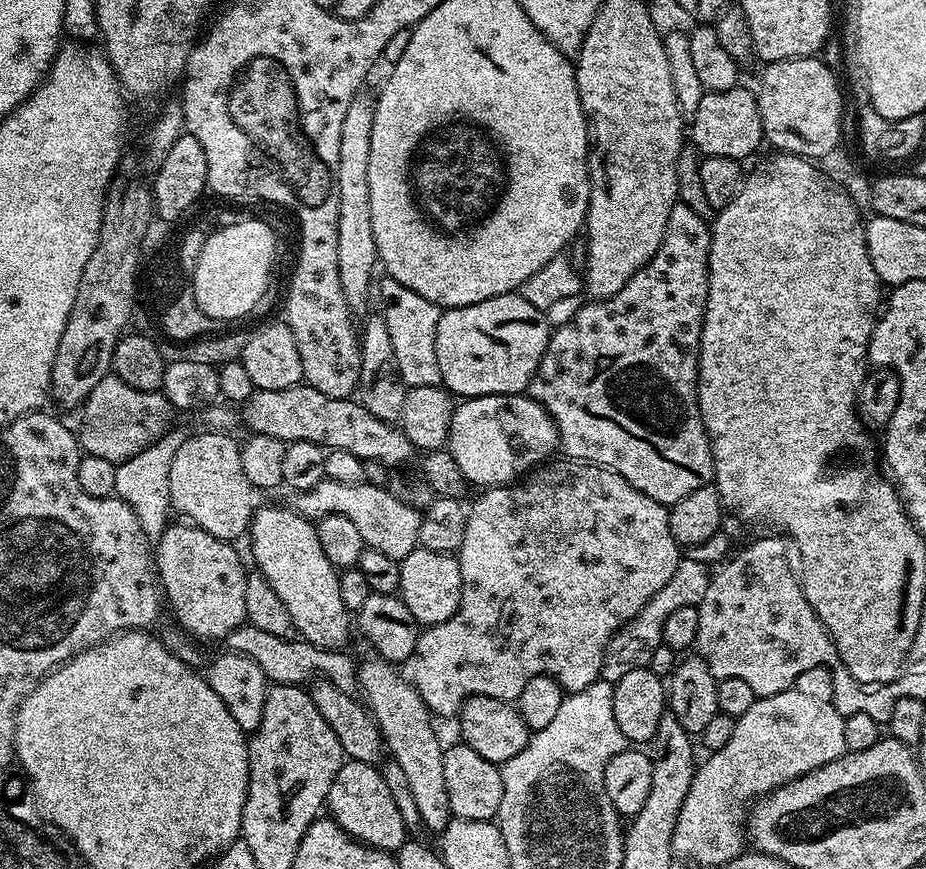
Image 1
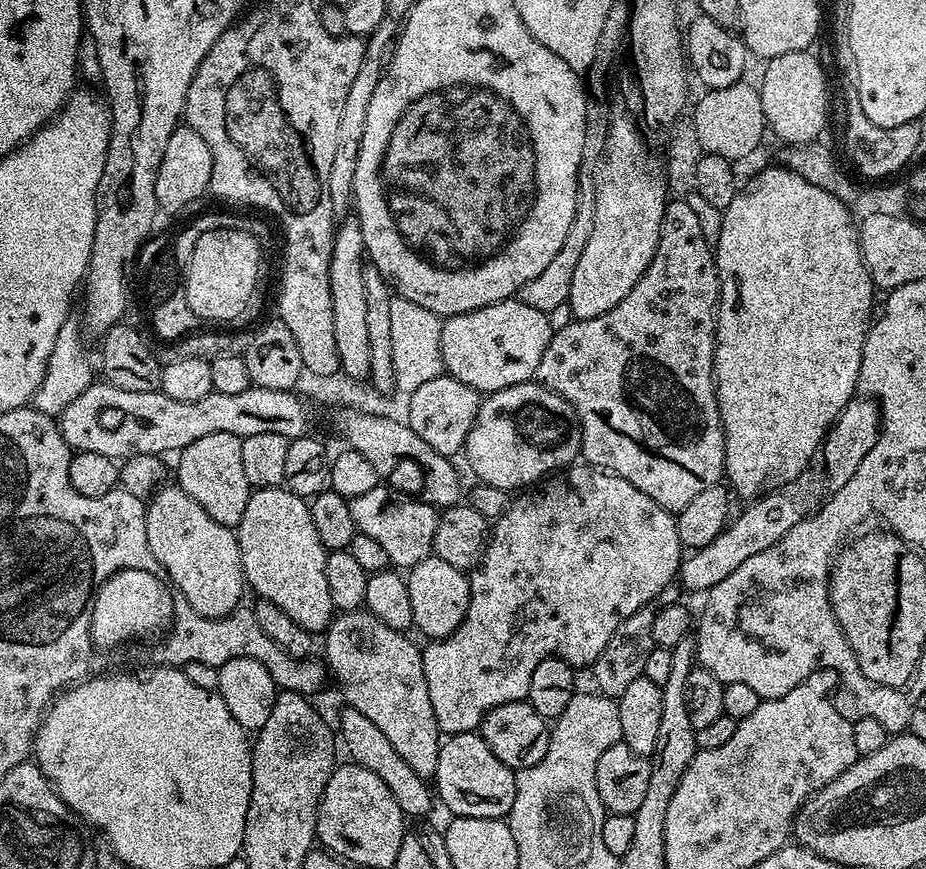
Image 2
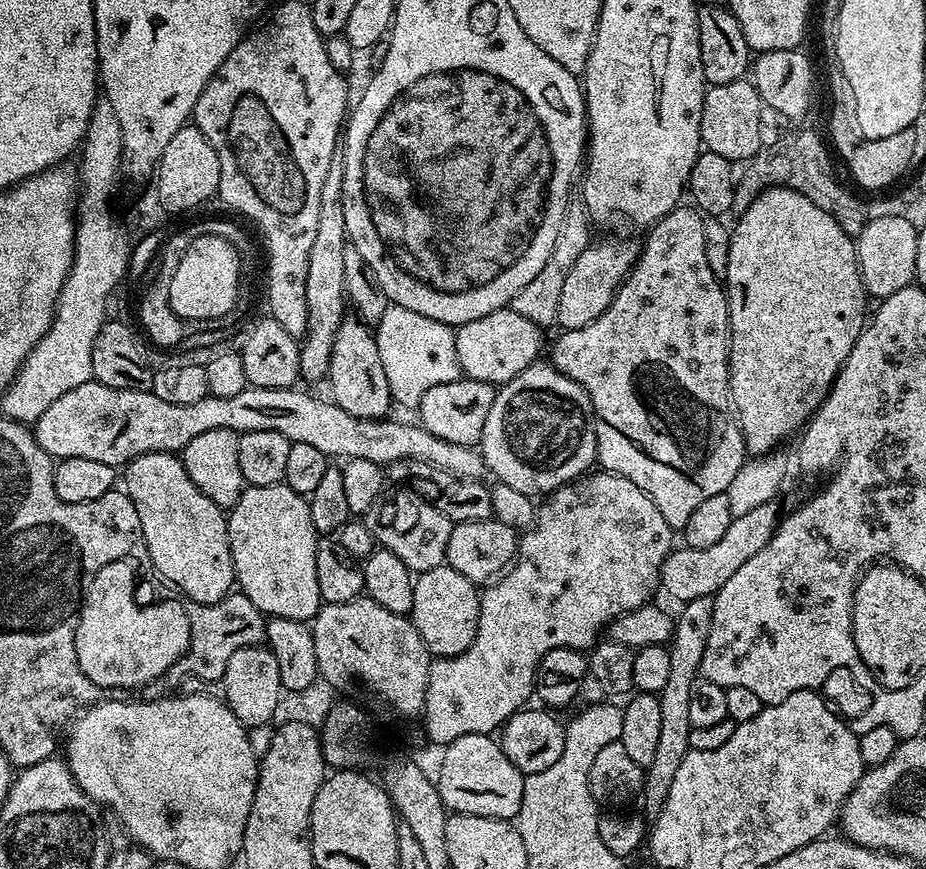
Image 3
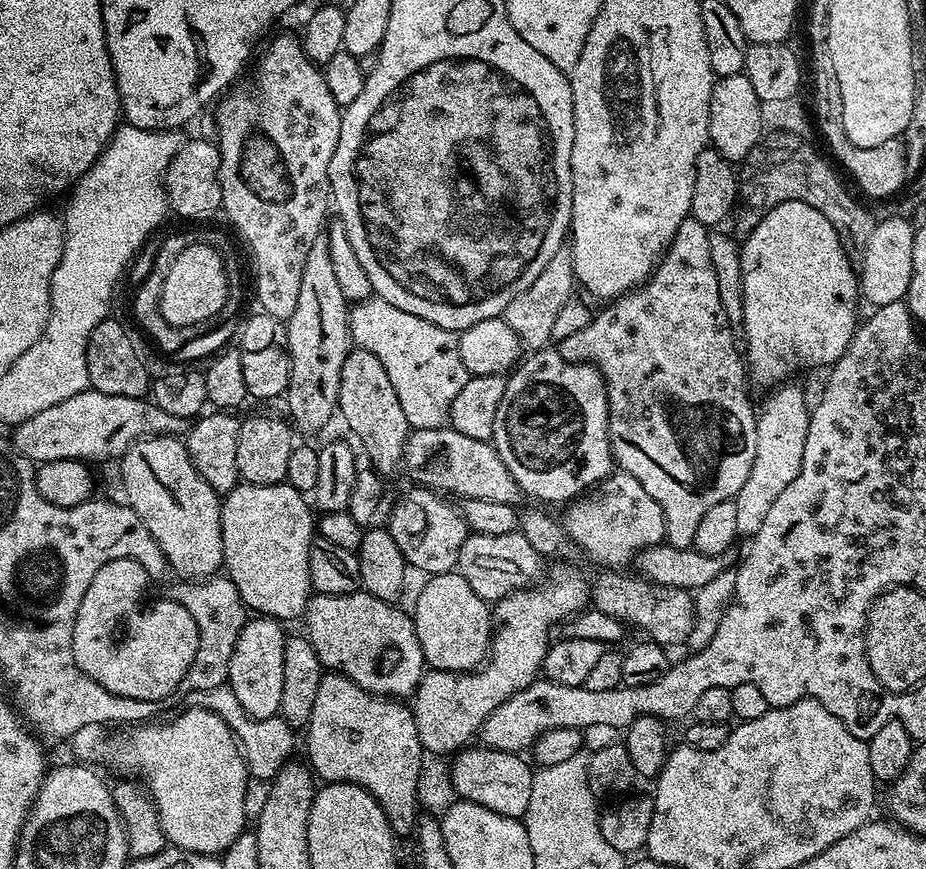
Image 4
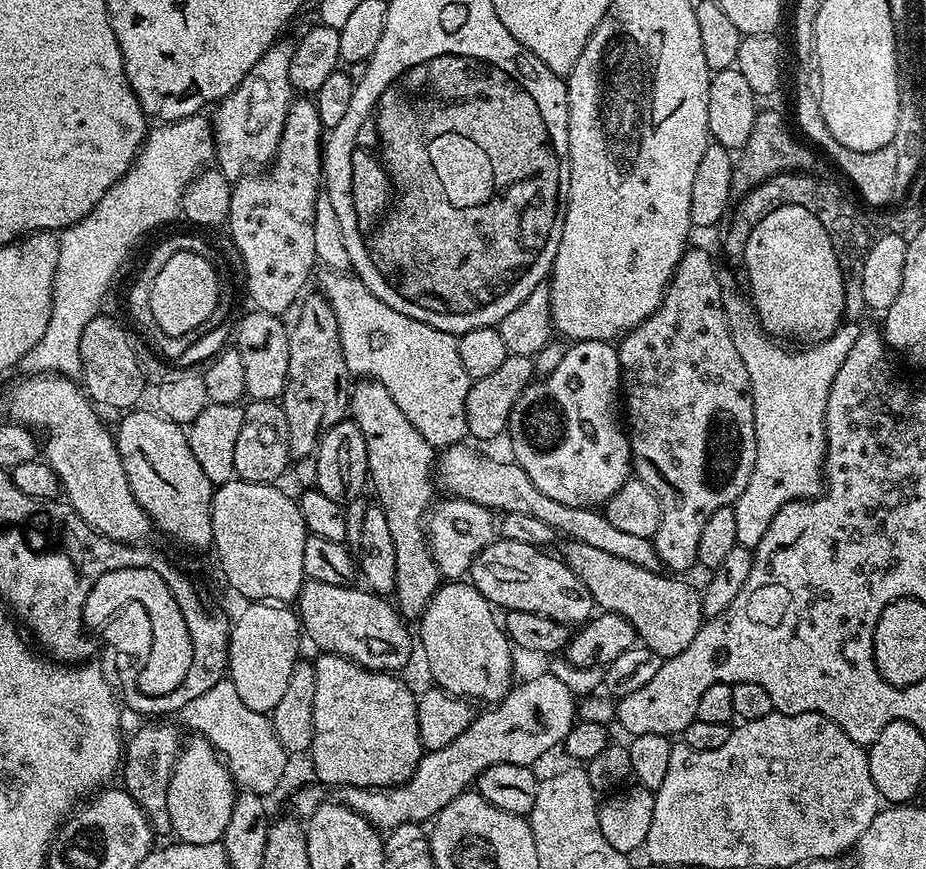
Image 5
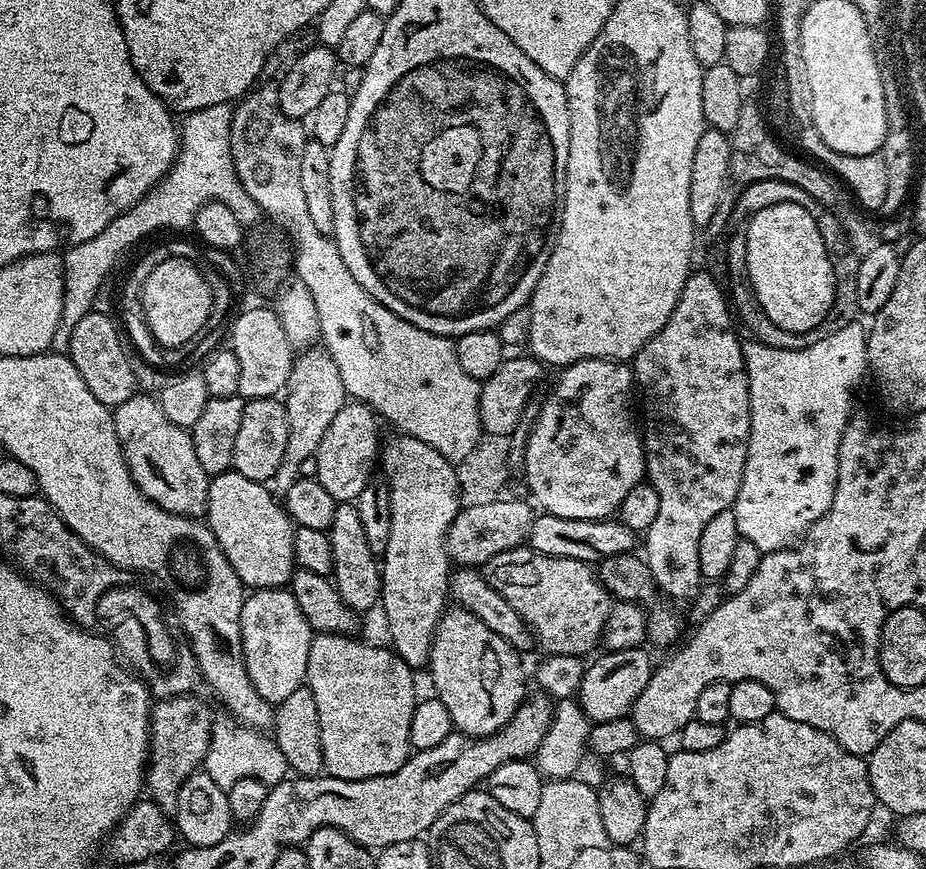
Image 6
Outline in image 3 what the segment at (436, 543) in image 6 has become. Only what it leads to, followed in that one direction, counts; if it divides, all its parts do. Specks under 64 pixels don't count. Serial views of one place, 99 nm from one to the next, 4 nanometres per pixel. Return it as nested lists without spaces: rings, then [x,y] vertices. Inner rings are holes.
[[[345,318],[338,326],[333,350],[330,352],[326,382],[332,386],[332,403],[354,418],[383,420],[393,411],[390,382],[386,382],[386,369],[378,354],[378,342],[373,329],[359,318]]]

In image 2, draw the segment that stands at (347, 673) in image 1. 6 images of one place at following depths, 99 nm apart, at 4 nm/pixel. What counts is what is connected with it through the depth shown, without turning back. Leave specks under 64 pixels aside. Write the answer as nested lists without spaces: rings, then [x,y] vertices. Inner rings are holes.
[[[241,606],[222,618],[214,618],[210,621],[208,632],[214,632],[214,636],[212,636],[214,642],[212,642],[212,638],[210,638],[210,642],[208,642],[208,638],[204,640],[204,634],[200,630],[200,642],[192,642],[188,646],[188,654],[210,670],[220,669],[226,662],[230,662],[230,658],[245,656],[254,658],[254,662],[262,662],[262,666],[266,666],[266,670],[270,670],[270,678],[274,678],[277,689],[285,692],[298,692],[301,696],[308,698],[313,695],[311,692],[320,692],[324,688],[324,683],[329,683],[330,673],[323,659],[299,660],[286,654],[286,650],[282,650],[282,646],[278,646],[270,638],[266,638],[266,634],[262,634],[262,630],[258,626],[258,618],[251,607]]]

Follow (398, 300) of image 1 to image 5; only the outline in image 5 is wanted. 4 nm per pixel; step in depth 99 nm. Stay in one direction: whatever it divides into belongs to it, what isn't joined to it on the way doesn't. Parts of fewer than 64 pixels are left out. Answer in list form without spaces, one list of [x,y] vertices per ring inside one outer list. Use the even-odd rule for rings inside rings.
[[[321,271],[319,291],[328,300],[330,309],[337,319],[338,334],[341,335],[342,354],[345,355],[349,373],[356,378],[376,380],[386,390],[390,390],[390,398],[398,402],[398,410],[410,418],[414,430],[432,444],[433,449],[443,450],[452,444],[461,443],[468,436],[466,426],[466,394],[472,385],[472,379],[466,374],[466,366],[462,366],[462,358],[458,358],[458,339],[451,332],[443,332],[434,326],[426,326],[426,322],[418,322],[418,318],[410,318],[406,314],[398,314],[394,306],[386,306],[358,277],[348,272]]]

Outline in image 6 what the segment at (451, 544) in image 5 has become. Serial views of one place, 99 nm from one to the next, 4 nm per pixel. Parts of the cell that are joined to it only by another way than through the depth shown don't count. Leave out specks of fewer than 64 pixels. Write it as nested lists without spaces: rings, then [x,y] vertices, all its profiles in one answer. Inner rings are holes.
[[[499,498],[481,505],[461,507],[448,531],[449,557],[460,566],[482,566],[506,550],[521,547],[528,539],[534,519],[533,505],[525,500]]]

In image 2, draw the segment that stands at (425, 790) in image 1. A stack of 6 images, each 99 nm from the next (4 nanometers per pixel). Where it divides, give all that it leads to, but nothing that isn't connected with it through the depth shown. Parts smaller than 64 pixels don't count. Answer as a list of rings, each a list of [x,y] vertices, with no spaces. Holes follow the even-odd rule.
[[[367,610],[339,613],[323,633],[324,653],[322,659],[333,681],[340,683],[340,692],[344,695],[343,703],[358,710],[390,741],[390,746],[398,750],[398,758],[406,758],[406,763],[414,774],[425,778],[436,775],[438,750],[442,743],[442,733],[434,718],[434,706],[430,706],[430,690],[426,690],[426,674],[422,666],[424,653],[421,645],[411,640],[411,635],[386,626],[374,614]]]

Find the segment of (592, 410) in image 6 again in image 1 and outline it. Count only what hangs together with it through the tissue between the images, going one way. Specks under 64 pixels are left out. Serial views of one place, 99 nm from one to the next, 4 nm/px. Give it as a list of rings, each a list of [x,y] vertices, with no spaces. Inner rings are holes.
[[[517,394],[515,396],[470,396],[461,399],[459,403],[453,407],[446,451],[453,456],[454,462],[458,464],[458,469],[461,470],[469,485],[475,486],[475,484],[480,484],[479,486],[499,486],[513,483],[521,479],[525,474],[531,472],[533,468],[545,463],[545,461],[553,455],[551,452],[554,450],[557,451],[559,442],[560,430],[556,427],[555,420],[553,420],[550,413],[547,412],[537,400],[533,400],[531,396],[527,394]]]

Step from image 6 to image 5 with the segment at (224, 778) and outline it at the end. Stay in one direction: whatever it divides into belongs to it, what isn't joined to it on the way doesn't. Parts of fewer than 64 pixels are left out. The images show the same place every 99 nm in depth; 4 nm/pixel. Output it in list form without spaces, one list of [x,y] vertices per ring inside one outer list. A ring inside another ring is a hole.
[[[232,683],[216,684],[206,694],[180,708],[176,716],[181,727],[192,728],[196,731],[193,733],[211,742],[241,789],[268,796],[279,786],[290,760],[289,755],[274,734],[271,719],[265,713],[246,706]]]

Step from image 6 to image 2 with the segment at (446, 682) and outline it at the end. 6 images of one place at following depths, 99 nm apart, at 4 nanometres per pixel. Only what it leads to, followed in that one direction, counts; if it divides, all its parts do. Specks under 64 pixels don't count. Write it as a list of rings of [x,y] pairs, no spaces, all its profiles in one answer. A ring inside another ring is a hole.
[[[433,554],[407,569],[406,579],[410,590],[410,610],[415,631],[428,636],[424,638],[429,641],[441,640],[454,634],[462,618],[466,618],[466,610],[470,606],[472,591],[465,569],[450,566],[450,562],[442,562],[442,558]]]

